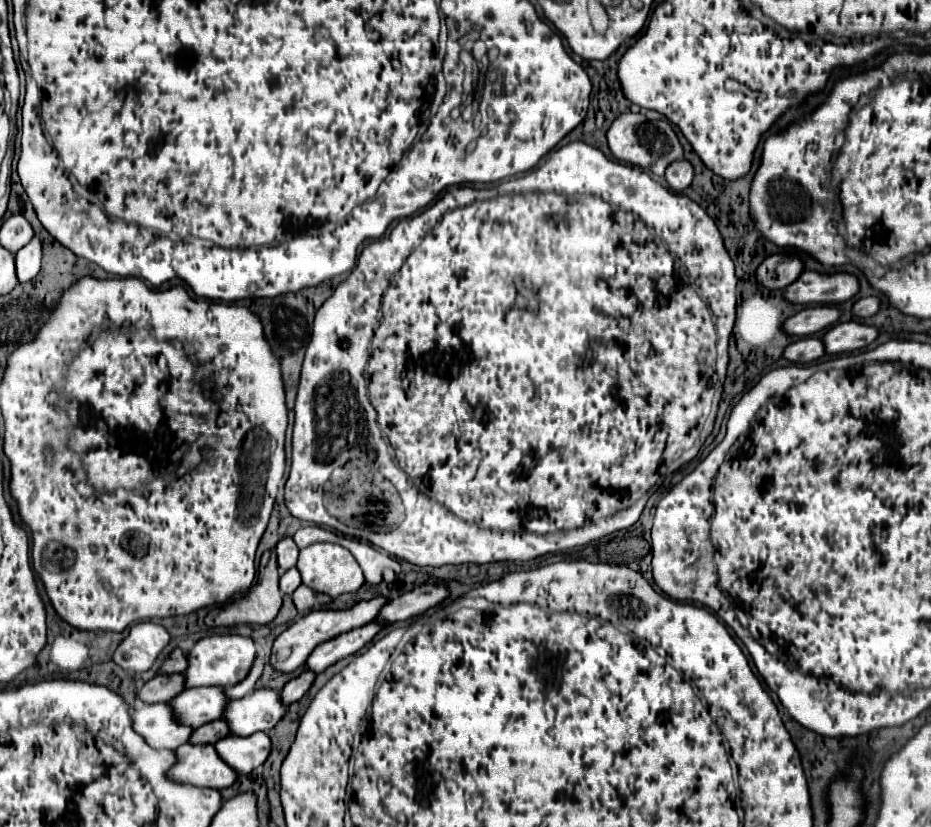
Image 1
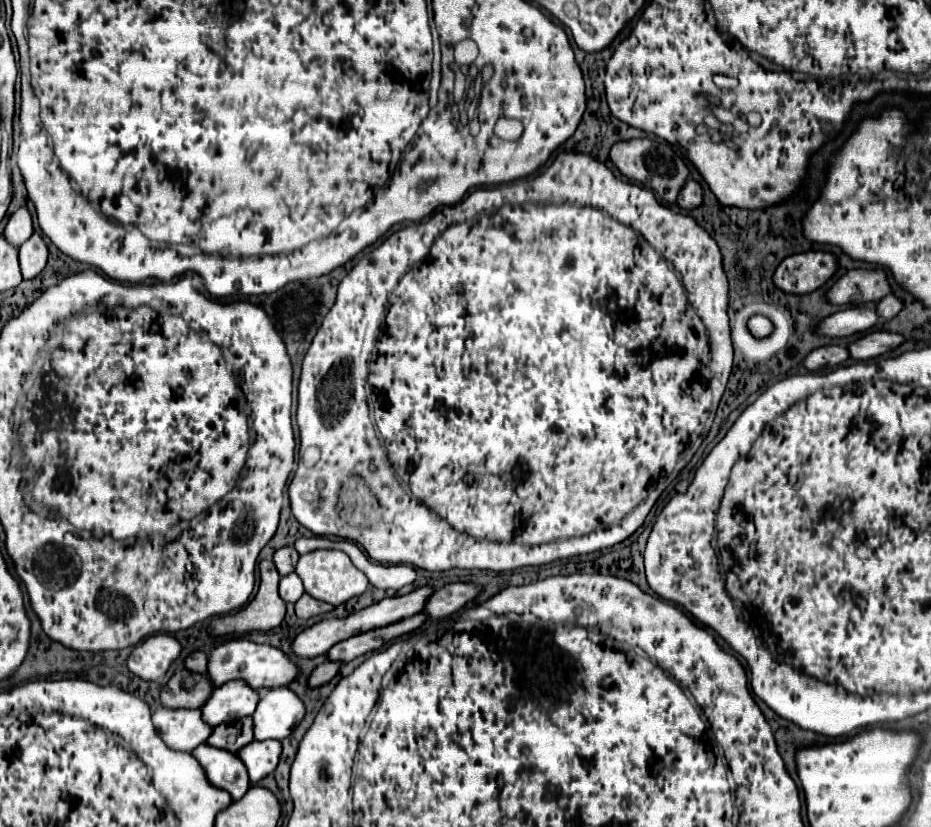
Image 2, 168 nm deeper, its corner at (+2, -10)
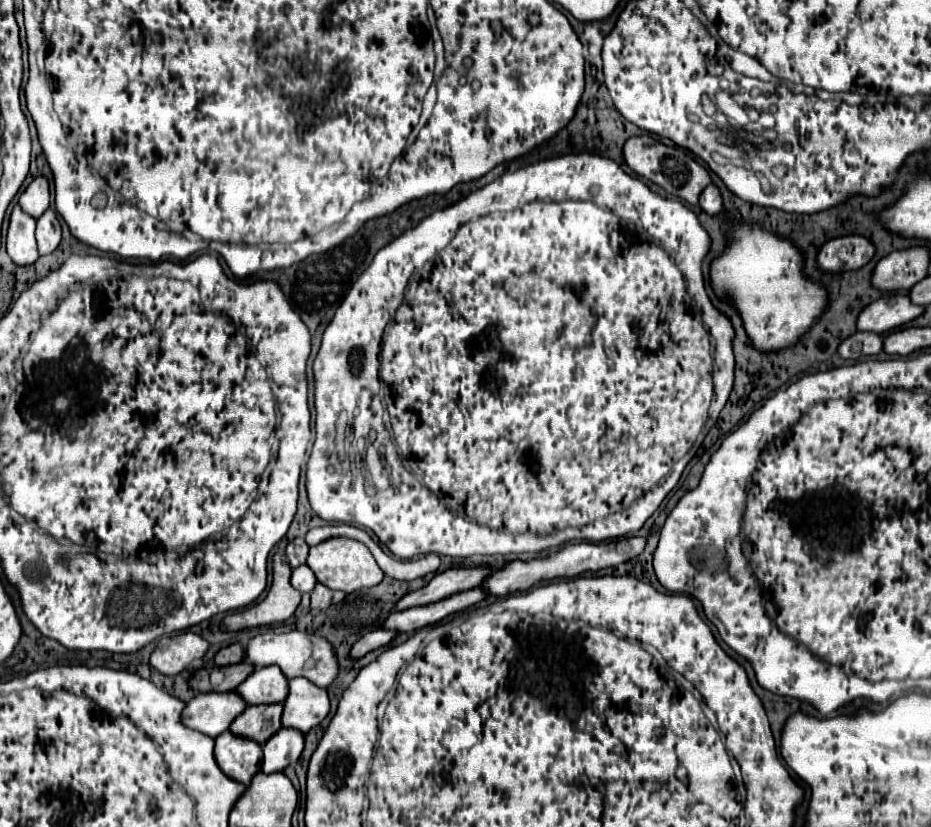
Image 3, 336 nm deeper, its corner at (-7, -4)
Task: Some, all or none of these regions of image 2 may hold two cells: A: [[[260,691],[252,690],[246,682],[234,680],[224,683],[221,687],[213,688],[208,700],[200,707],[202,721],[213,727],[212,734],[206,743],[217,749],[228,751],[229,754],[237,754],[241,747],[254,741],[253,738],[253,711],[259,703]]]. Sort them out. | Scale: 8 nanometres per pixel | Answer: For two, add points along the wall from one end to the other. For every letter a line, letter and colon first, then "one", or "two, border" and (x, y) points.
A: two, border (250, 717), (240, 718), (235, 722), (223, 722), (213, 728)

